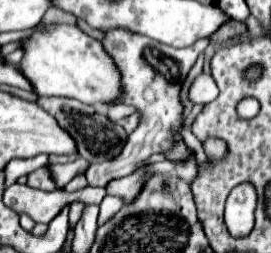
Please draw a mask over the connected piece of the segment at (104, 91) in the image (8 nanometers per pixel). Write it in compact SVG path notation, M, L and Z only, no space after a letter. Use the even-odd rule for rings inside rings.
M53 24L31 34L29 40L25 40L25 56L19 66L33 84L37 96L65 96L95 106L117 102L123 94L121 72L103 44L81 32L77 26Z

